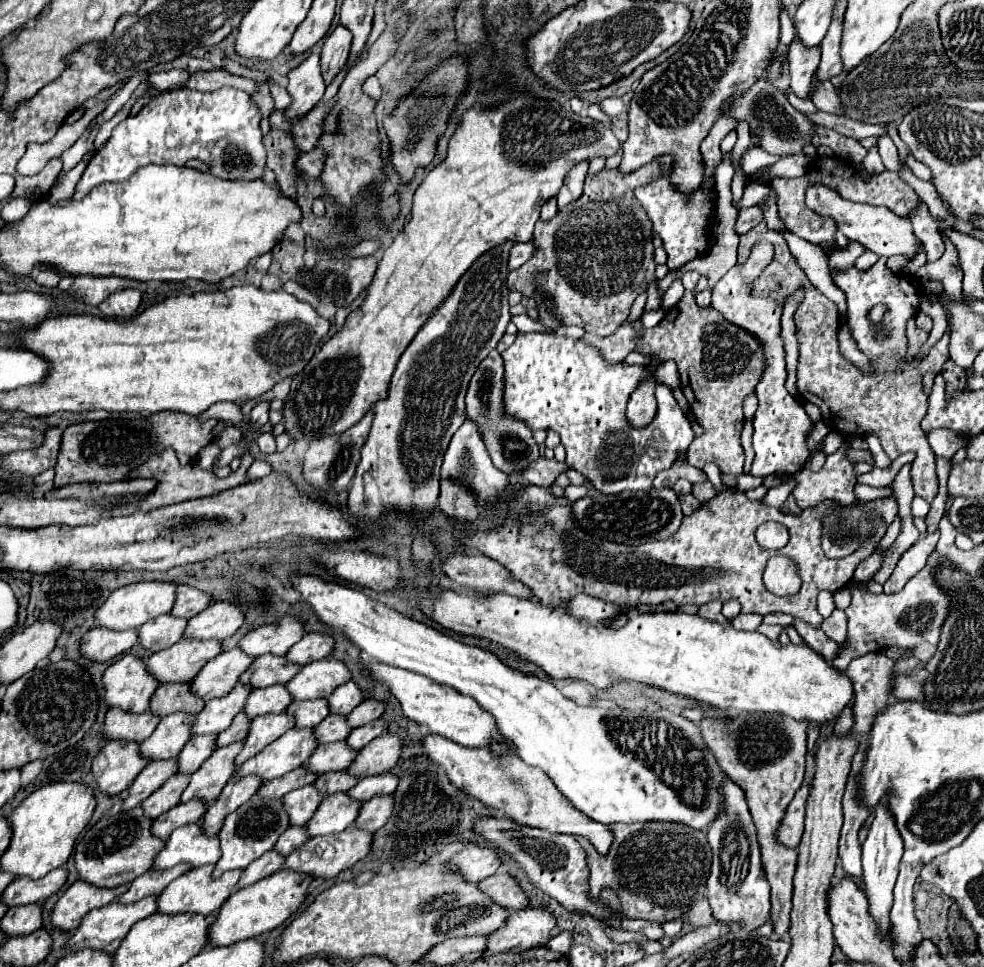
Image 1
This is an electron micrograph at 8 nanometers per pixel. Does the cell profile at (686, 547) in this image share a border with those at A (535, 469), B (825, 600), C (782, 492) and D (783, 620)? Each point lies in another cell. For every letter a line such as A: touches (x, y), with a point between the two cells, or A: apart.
A: touches (536, 484)
B: touches (816, 602)
C: touches (769, 505)
D: touches (780, 612)

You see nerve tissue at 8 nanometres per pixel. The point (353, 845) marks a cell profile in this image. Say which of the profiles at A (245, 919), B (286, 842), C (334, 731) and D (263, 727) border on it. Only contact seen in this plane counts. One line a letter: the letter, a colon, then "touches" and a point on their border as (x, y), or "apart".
A: touches (300, 871)
B: touches (297, 848)
C: apart
D: apart

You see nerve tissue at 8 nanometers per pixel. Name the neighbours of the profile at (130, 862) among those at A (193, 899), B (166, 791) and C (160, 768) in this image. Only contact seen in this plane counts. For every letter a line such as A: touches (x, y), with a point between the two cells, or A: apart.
A: apart
B: touches (146, 813)
C: touches (131, 808)

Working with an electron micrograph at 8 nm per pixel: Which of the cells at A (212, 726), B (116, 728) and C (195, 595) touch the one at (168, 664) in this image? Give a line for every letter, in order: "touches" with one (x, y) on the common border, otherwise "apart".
A: apart
B: apart
C: apart

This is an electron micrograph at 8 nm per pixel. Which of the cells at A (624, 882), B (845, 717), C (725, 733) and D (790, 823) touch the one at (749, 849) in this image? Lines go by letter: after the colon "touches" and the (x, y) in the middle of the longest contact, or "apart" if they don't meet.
A: touches (710, 863)
B: apart
C: touches (757, 842)
D: apart

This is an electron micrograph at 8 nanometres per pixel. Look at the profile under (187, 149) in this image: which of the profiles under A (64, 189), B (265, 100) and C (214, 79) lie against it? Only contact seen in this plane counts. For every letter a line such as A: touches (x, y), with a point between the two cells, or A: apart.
A: touches (79, 181)
B: touches (256, 106)
C: touches (218, 88)

